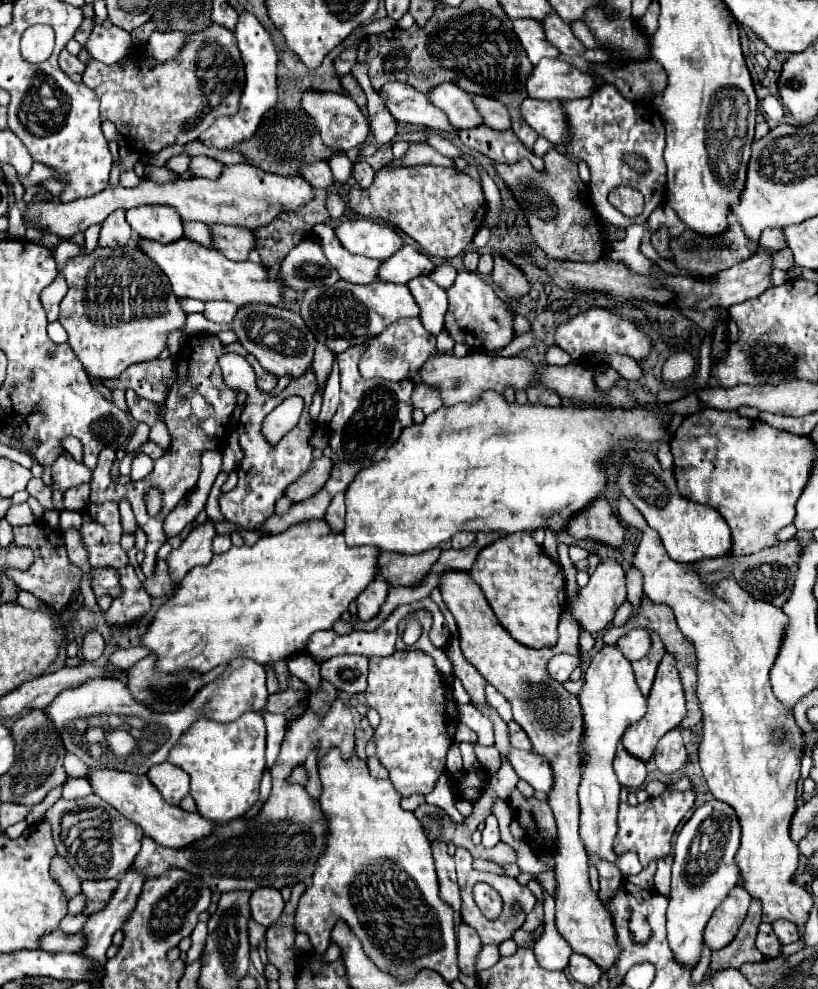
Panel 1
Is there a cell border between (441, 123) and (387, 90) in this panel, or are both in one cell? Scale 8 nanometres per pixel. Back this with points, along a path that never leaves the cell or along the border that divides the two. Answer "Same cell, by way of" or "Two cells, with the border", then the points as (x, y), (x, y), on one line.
Same cell, by way of (393, 108)

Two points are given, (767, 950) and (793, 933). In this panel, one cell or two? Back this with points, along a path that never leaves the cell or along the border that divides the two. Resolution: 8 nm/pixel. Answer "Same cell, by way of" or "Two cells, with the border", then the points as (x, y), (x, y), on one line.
Two cells, with the border (772, 924), (773, 930), (775, 931), (775, 934), (777, 935), (777, 938), (779, 938), (779, 942), (781, 942), (782, 945)

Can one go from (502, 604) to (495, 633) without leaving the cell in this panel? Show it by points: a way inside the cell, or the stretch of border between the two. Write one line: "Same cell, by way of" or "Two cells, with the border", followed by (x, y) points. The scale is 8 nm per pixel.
Two cells, with the border (469, 572), (475, 579), (475, 582), (481, 587), (489, 606), (493, 609), (501, 626), (519, 644), (529, 648), (536, 648), (537, 650), (548, 648)

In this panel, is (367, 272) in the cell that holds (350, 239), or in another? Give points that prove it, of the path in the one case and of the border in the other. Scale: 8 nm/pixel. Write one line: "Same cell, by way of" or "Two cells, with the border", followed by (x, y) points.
Two cells, with the border (334, 229), (335, 236), (337, 236), (345, 250), (348, 250), (351, 254), (367, 256), (367, 258), (374, 258), (380, 261)

